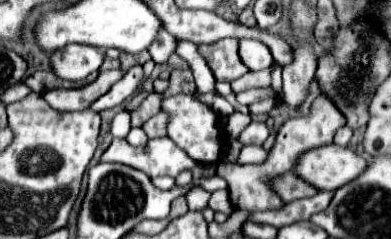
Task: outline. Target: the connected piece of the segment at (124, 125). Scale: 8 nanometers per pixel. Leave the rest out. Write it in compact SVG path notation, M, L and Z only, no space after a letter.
M122 110L116 116L111 123L111 133L115 138L125 139L131 129L130 114Z

